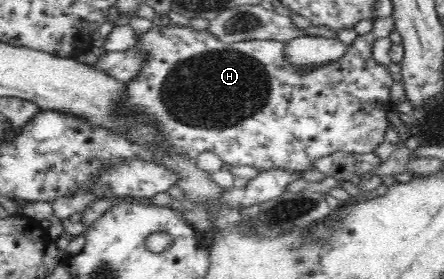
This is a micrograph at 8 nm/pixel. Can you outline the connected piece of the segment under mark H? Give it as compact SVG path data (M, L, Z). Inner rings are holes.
M388 16L385 18L376 18L373 21L372 30L365 35L358 35L351 45L348 45L344 55L328 65L320 67L310 67L310 69L300 69L292 65L285 58L285 45L287 42L266 40L238 41L236 43L222 43L217 37L214 37L207 29L204 31L194 31L191 26L181 26L170 23L167 26L153 26L146 33L138 35L136 48L144 52L144 65L140 69L137 77L132 82L126 82L126 95L122 99L122 107L116 109L116 114L125 116L128 112L138 112L144 118L150 118L154 122L160 133L166 137L166 150L174 154L186 154L188 158L196 158L203 151L212 151L216 153L224 164L231 167L240 167L240 165L250 165L256 167L259 172L266 170L292 170L304 172L313 169L314 162L321 157L329 156L334 152L346 152L367 154L374 150L385 140L386 130L391 124L386 116L386 107L390 105L390 87L396 80L390 73L387 66L380 65L372 58L372 43L378 37L386 37L394 31L394 18Z

